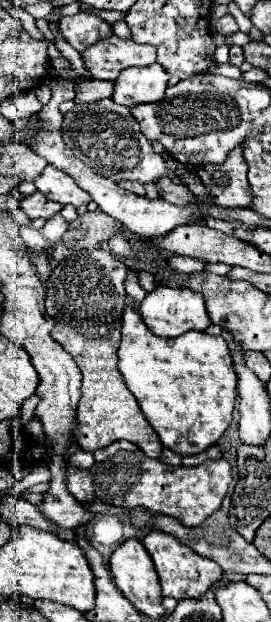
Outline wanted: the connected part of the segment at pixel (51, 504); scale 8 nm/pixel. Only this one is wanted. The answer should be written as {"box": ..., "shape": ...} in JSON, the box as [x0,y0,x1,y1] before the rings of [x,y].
{"box":[37,455,95,529],"shape":[[[53,455],[49,459],[51,463],[51,489],[49,495],[43,495],[41,507],[37,507],[45,519],[61,529],[77,529],[79,525],[89,523],[95,513],[87,511],[83,505],[79,505],[73,495],[65,487],[65,469],[59,455]]]}

